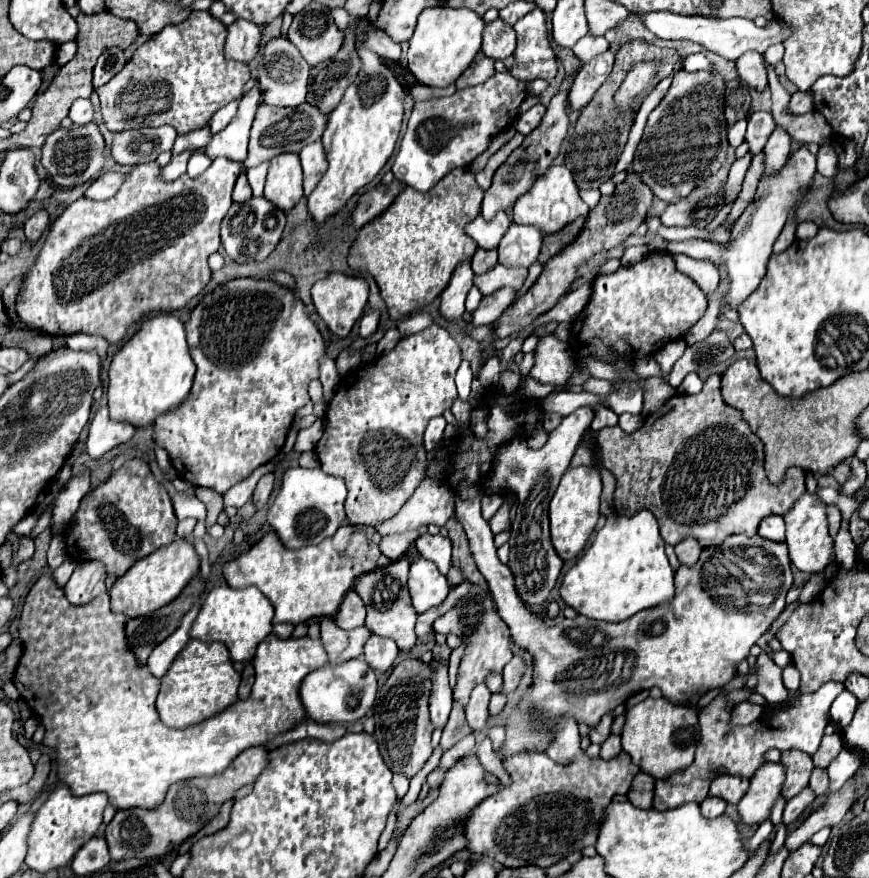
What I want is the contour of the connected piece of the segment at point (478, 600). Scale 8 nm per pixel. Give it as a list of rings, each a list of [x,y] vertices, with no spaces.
[[[475,586],[467,596],[463,596],[453,610],[439,616],[433,624],[433,630],[435,632],[455,632],[455,634],[461,634],[465,640],[469,640],[469,646],[467,646],[465,656],[459,666],[457,686],[453,690],[453,698],[461,704],[467,704],[473,686],[485,682],[487,676],[493,672],[501,674],[503,666],[513,658],[513,652],[509,646],[509,628],[499,618],[491,596],[487,592],[483,592],[479,586]]]

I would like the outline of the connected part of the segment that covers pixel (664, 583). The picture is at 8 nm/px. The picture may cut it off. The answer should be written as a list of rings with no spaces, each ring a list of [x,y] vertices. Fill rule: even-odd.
[[[641,510],[633,516],[609,514],[593,544],[563,576],[559,594],[567,606],[587,618],[623,622],[641,610],[669,602],[673,598],[673,574],[659,524],[651,512]]]

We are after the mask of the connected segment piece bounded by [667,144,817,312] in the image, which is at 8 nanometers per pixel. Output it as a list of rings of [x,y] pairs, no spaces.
[[[801,144],[795,152],[791,152],[787,164],[775,174],[763,174],[753,202],[745,208],[745,212],[731,224],[729,242],[709,242],[709,240],[685,240],[685,242],[667,242],[669,252],[683,252],[695,260],[707,260],[717,266],[717,270],[727,270],[727,292],[721,300],[721,312],[725,308],[737,308],[761,282],[765,276],[765,268],[773,250],[777,236],[789,220],[789,214],[801,206],[801,200],[809,194],[811,180],[815,174],[817,156],[813,156],[807,144]]]

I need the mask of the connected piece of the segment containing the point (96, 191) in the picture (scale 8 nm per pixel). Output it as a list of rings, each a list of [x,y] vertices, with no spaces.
[[[123,172],[101,174],[85,194],[87,194],[87,198],[93,198],[93,200],[107,200],[107,198],[115,196],[115,192],[121,188],[121,184],[125,180],[127,180],[127,174],[123,174]]]

